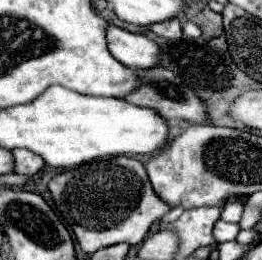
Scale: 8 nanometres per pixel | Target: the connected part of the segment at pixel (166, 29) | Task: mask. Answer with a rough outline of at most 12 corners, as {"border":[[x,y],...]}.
{"border":[[181,19],[153,23],[149,29],[165,39],[181,39]]}

